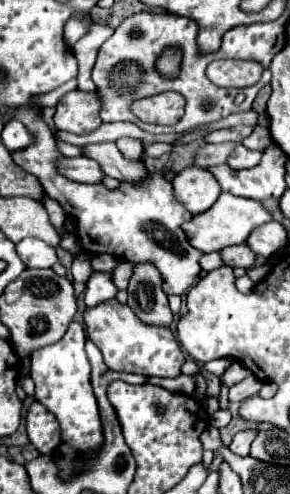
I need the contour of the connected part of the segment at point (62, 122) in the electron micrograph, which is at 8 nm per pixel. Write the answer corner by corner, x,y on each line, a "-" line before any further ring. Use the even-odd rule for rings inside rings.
72,90
62,96
56,106
54,124
58,130
68,130
74,134
90,134
96,130
102,124
98,94

